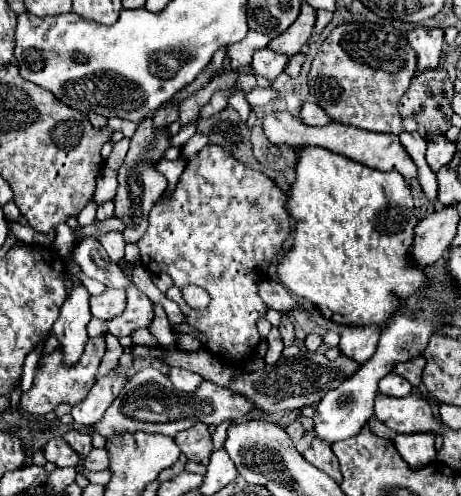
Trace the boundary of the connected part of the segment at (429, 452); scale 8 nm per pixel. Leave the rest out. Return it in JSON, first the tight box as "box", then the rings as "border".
{"box":[395,432,435,468],"border":[[[415,432],[415,434],[397,434],[395,446],[403,460],[413,466],[421,468],[433,464],[435,460],[435,436],[433,432]]]}

